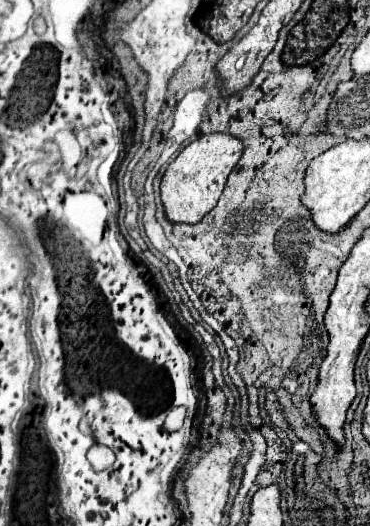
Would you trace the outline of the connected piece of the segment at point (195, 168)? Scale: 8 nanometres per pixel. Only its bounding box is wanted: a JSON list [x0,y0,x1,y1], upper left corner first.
[161,133,243,223]

